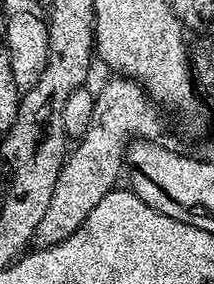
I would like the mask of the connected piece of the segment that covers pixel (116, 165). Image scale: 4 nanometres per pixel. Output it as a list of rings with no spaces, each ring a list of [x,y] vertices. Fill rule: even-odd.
[[[121,75],[110,78],[102,91],[94,95],[88,128],[75,144],[76,149],[73,148],[63,160],[48,211],[44,211],[40,227],[36,227],[34,241],[39,246],[55,245],[68,239],[68,235],[75,233],[80,223],[92,215],[92,207],[117,186],[120,171],[124,169],[126,147],[133,135],[161,138],[162,117],[158,112],[159,106],[148,100],[142,85]]]

